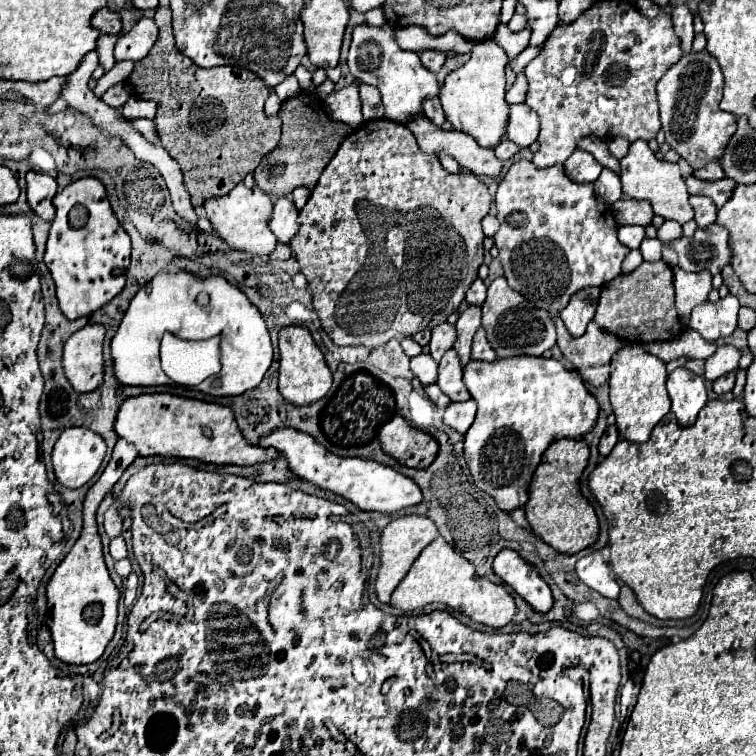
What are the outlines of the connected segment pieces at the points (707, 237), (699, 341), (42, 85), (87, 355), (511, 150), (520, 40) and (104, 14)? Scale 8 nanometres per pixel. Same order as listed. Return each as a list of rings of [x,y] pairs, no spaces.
[[[710,224],[708,228],[698,228],[692,238],[678,238],[666,242],[678,254],[678,266],[686,272],[708,270],[712,276],[722,272],[728,264],[728,230],[718,224]]]
[[[688,328],[680,338],[672,338],[668,342],[650,342],[646,350],[664,362],[680,358],[680,356],[704,360],[708,358],[708,354],[712,354],[712,350],[716,350],[716,344],[706,342],[704,338],[700,338],[700,334]]]
[[[50,78],[44,82],[24,82],[24,80],[10,80],[10,90],[22,96],[24,100],[36,104],[36,106],[50,106],[58,96],[60,96],[60,86],[64,84],[66,78]]]
[[[88,324],[64,344],[64,372],[76,392],[92,392],[104,380],[104,326]]]
[[[502,140],[500,144],[494,146],[494,154],[498,160],[508,160],[508,158],[514,158],[518,154],[518,146],[510,140]]]
[[[498,24],[498,28],[496,28],[492,38],[494,38],[496,44],[500,44],[504,48],[504,52],[510,58],[514,58],[516,54],[520,54],[528,46],[530,34],[528,34],[528,28],[524,28],[522,32],[510,32],[506,24]]]
[[[102,8],[98,10],[94,16],[92,16],[92,28],[100,30],[100,34],[118,34],[120,28],[122,28],[122,22],[118,18],[116,12],[108,10],[108,8]]]

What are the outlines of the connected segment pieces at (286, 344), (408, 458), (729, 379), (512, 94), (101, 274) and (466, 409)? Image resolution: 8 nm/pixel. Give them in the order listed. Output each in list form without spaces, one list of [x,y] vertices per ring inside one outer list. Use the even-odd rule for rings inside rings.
[[[288,326],[280,332],[278,348],[280,348],[280,370],[278,370],[280,372],[280,380],[278,380],[280,394],[296,406],[308,406],[324,398],[332,386],[332,372],[326,366],[324,356],[320,348],[314,344],[310,332],[302,326]]]
[[[402,416],[386,422],[378,440],[386,454],[410,468],[428,468],[438,454],[438,442],[428,432],[412,428]]]
[[[728,372],[722,378],[718,378],[716,382],[712,382],[712,390],[716,394],[726,394],[726,392],[730,392],[734,388],[734,380],[736,380],[736,374],[734,372]]]
[[[521,72],[517,75],[514,85],[510,90],[506,92],[505,99],[508,104],[518,104],[523,103],[526,97],[526,92],[528,91],[528,83]]]
[[[82,178],[68,184],[54,196],[56,218],[52,220],[44,262],[56,282],[56,296],[60,310],[66,318],[76,320],[88,316],[118,296],[126,284],[126,268],[130,264],[130,236],[118,224],[106,190],[96,178]],[[74,204],[82,204],[88,210],[88,222],[82,228],[70,228],[68,212]]]
[[[472,398],[466,402],[452,402],[444,410],[444,424],[452,426],[460,434],[466,434],[468,426],[472,426],[474,422],[474,416],[476,416],[476,402]]]

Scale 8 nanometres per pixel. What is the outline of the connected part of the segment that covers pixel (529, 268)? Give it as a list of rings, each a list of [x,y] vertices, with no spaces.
[[[516,160],[508,168],[504,180],[496,192],[496,208],[500,230],[494,234],[498,258],[504,268],[508,284],[524,294],[538,308],[558,314],[570,300],[572,294],[586,286],[604,286],[620,274],[620,264],[628,256],[630,248],[618,240],[618,224],[612,218],[608,204],[598,202],[592,184],[576,184],[564,174],[564,166],[556,164],[550,168],[536,168],[530,160]]]

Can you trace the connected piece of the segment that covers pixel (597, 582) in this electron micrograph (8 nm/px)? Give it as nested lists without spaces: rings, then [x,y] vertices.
[[[594,550],[592,554],[580,558],[576,562],[578,578],[590,586],[592,590],[600,592],[606,598],[618,598],[620,586],[614,576],[610,576],[610,564],[604,562],[602,550]]]

